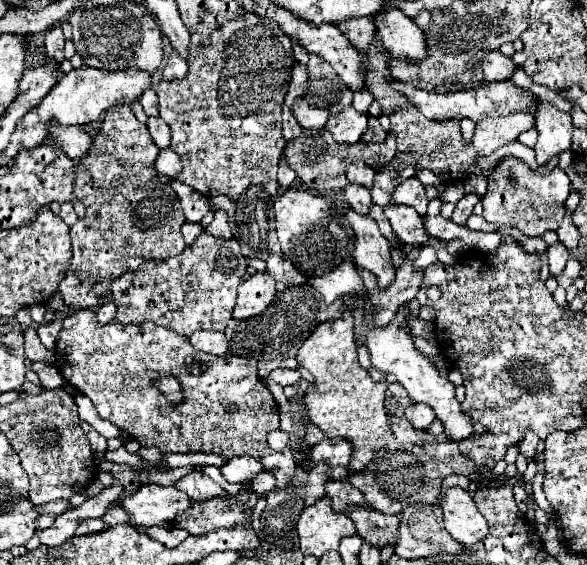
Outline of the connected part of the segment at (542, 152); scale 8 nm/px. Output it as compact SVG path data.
M543 102L535 116L535 128L539 132L535 144L537 164L547 164L553 156L559 156L563 150L571 148L571 114L561 112L553 104Z

